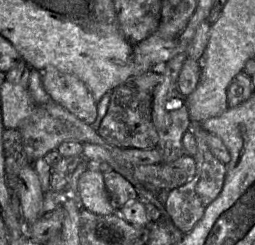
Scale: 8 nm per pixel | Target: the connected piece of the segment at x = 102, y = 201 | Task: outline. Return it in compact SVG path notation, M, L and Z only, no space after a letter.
M85 170L78 180L81 205L88 211L99 215L115 213L104 182L104 172Z

